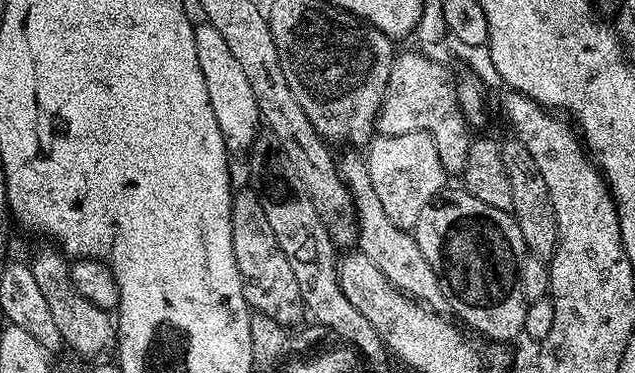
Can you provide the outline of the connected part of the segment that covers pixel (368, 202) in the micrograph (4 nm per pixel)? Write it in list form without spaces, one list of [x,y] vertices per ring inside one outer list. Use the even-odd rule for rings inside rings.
[[[347,149],[344,152],[343,156],[338,156],[337,168],[347,183],[348,189],[351,190],[351,199],[355,203],[359,224],[358,250],[362,251],[365,257],[369,257],[369,261],[377,265],[377,269],[381,269],[385,277],[389,277],[393,286],[404,291],[411,298],[419,300],[424,305],[442,304],[443,291],[439,288],[437,273],[433,273],[429,261],[425,261],[425,253],[421,253],[414,234],[389,221],[389,215],[385,213],[385,205],[381,205],[380,199],[377,198],[377,192],[373,190],[373,181],[369,181],[366,158],[353,149]]]

